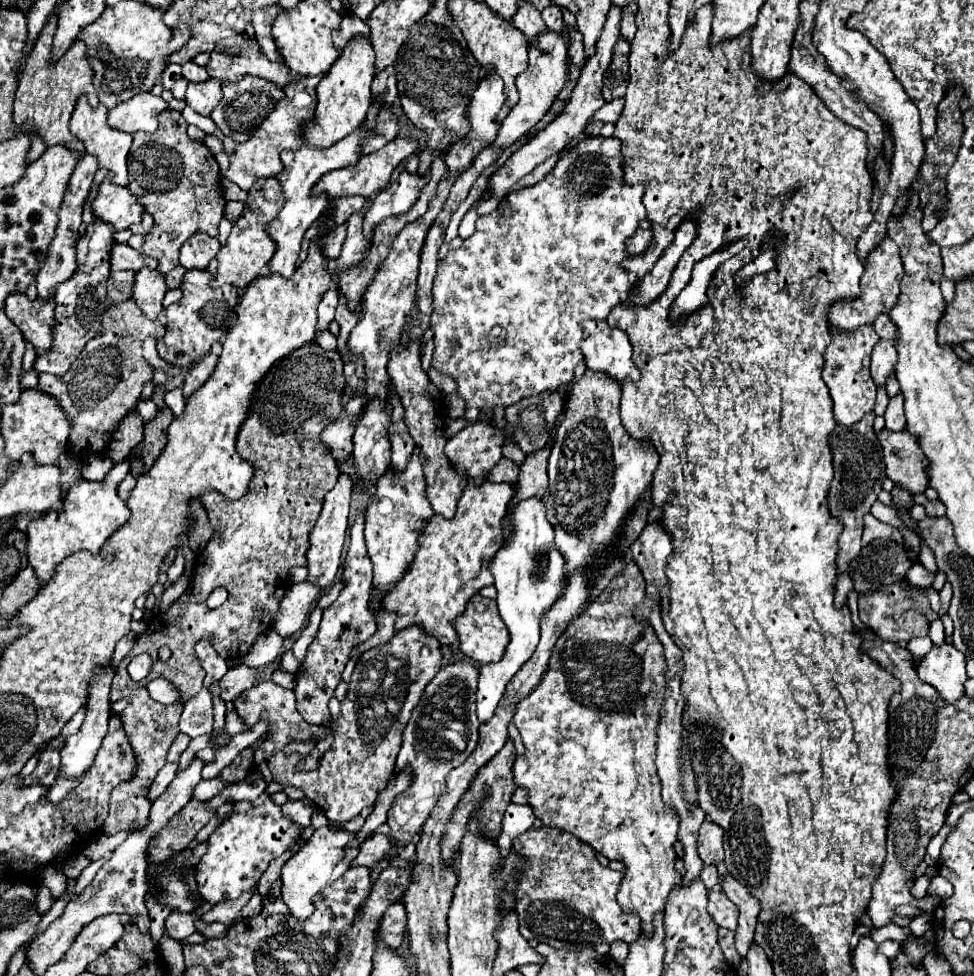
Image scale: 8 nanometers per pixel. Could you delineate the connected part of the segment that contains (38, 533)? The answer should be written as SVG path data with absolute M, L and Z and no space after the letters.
M124 459L124 461L120 461L112 467L112 471L106 475L106 479L102 483L82 479L78 485L72 485L70 491L66 493L64 509L60 513L50 511L50 513L40 515L34 521L30 521L26 557L28 557L28 563L32 565L40 583L50 581L50 575L52 575L54 567L62 559L66 559L68 555L72 555L76 551L82 551L82 549L86 549L90 553L98 553L102 543L120 525L124 525L124 521L128 521L130 509L116 495L116 487L128 475L128 471L130 471L130 465L128 465L128 459Z

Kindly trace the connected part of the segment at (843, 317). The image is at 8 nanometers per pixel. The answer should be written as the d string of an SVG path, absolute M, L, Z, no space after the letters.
M886 235L884 241L880 241L880 245L866 259L864 275L860 279L860 297L852 301L852 305L832 305L832 309L828 311L828 321L846 331L854 331L860 325L872 325L880 313L888 313L888 309L892 309L892 305L896 303L902 275L904 269L900 261L900 249L896 249L896 243Z

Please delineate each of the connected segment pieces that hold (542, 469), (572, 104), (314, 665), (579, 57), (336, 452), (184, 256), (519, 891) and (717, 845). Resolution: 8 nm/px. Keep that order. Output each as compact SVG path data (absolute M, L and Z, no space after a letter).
M550 445L526 457L524 465L520 465L520 479L516 483L516 495L512 497L512 505L516 505L520 499L544 495L548 487L548 475L546 475L548 455L550 455Z
M612 7L610 13L608 13L608 19L606 19L606 25L604 25L604 31L596 43L596 53L588 59L588 63L584 65L582 69L582 75L574 87L574 93L564 109L564 115L556 117L544 131L540 131L536 137L532 137L528 143L524 143L514 155L510 155L510 159L492 175L492 179L488 181L488 187L494 191L496 197L504 199L510 191L510 187L520 181L524 175L528 175L536 165L540 165L542 161L546 161L550 155L558 153L572 137L576 137L578 133L582 133L586 129L586 123L588 119L604 105L604 99L602 99L602 79L604 79L604 71L608 69L610 61L612 61L612 49L614 49L614 43L618 41L620 37L620 13L622 9L620 7Z
M364 513L358 515L356 523L350 529L350 547L344 561L344 581L346 587L340 591L338 599L328 609L324 609L318 633L310 643L306 657L296 673L294 693L298 713L302 715L304 721L312 725L326 725L326 721L330 721L328 699L334 697L334 689L342 679L340 675L350 659L352 649L376 633L376 619L368 611L368 599L372 591L372 563L366 555L364 545Z
M570 29L570 47L568 47L568 53L572 57L572 63L576 67L582 67L586 63L584 59L584 45L582 45L582 35L576 31L576 29Z
M344 411L330 421L322 433L320 433L320 441L324 441L324 447L330 449L332 457L336 457L336 463L344 463L348 459L348 455L352 453L352 435L354 435L354 425L356 421L352 421Z
M196 233L180 247L180 265L186 269L206 269L220 251L220 243L206 233Z
M550 827L528 829L512 841L512 849L532 861L524 881L516 885L516 913L524 939L546 941L556 949L580 951L580 943L611 945L622 939L630 944L641 933L640 917L624 913L616 901L624 873L602 867L592 847L572 837L572 833Z
M704 821L698 831L698 855L703 863L718 863L724 859L722 829L712 821Z

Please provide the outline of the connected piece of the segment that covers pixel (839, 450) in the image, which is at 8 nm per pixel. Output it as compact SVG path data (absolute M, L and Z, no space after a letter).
M868 413L862 421L856 425L844 427L836 425L832 431L832 437L828 437L828 445L832 449L832 467L834 467L834 479L828 489L828 511L832 511L832 517L842 521L842 535L838 541L838 573L840 577L836 579L838 593L850 589L850 577L848 577L848 561L858 557L860 553L860 529L862 529L862 517L870 513L872 503L876 501L876 495L882 491L882 481L886 477L884 473L884 459L882 459L882 449L874 433L874 417L876 413Z

